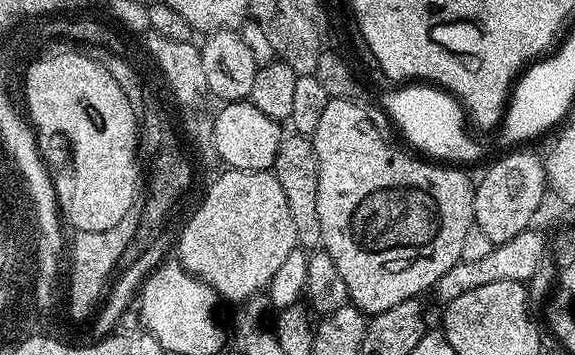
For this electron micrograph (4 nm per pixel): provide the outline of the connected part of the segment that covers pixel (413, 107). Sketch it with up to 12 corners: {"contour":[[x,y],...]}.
{"contour":[[409,83],[383,107],[424,156],[457,165],[480,157],[452,94]]}

